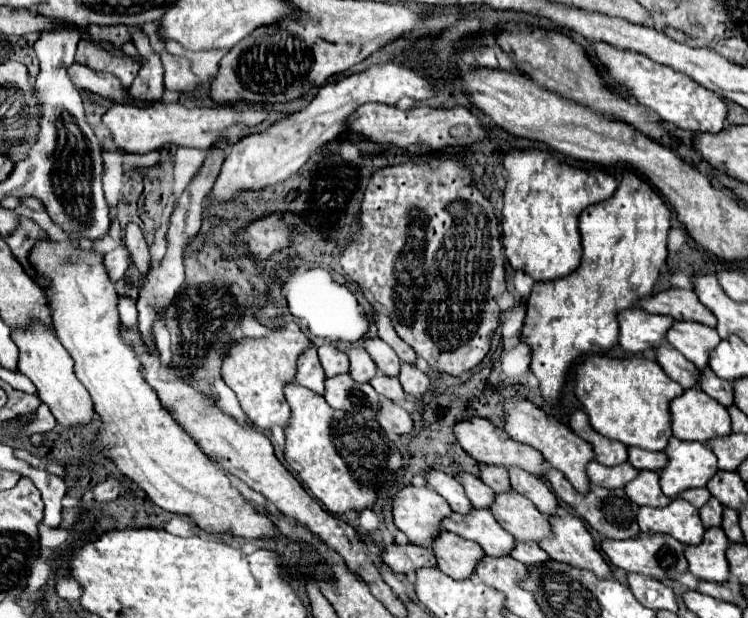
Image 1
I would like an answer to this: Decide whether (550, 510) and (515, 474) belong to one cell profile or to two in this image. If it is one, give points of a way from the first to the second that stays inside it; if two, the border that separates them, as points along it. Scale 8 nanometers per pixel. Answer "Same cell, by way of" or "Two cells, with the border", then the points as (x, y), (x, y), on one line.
Same cell, by way of (516, 473)

